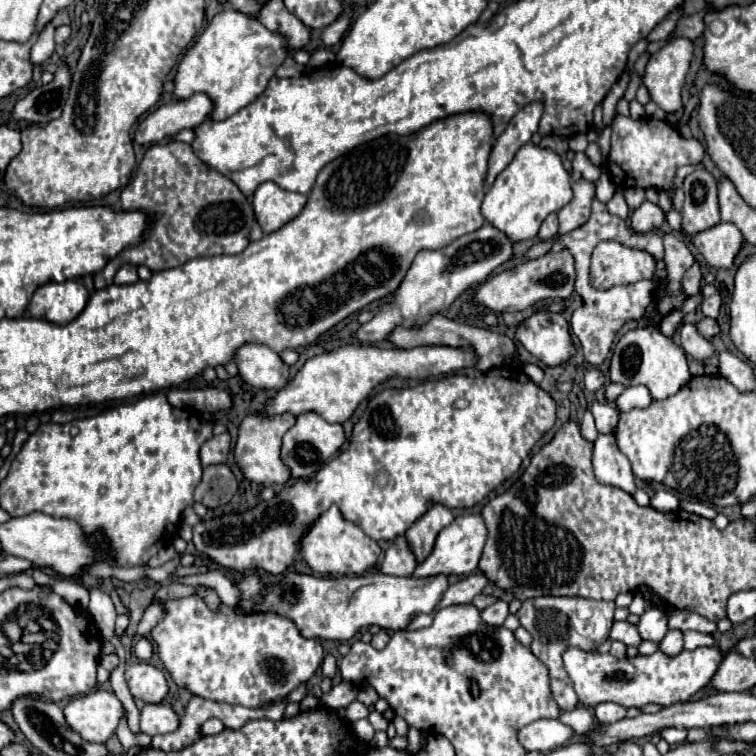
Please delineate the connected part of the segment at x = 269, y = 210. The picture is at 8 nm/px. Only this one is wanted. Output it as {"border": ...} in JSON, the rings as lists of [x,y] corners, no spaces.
{"border":[[[266,181],[254,191],[252,205],[262,231],[272,233],[302,211],[306,205],[306,195],[284,191],[276,183]]]}

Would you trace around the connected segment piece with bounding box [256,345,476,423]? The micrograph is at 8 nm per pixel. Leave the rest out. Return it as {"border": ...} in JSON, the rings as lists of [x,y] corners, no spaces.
{"border":[[[344,345],[330,353],[316,355],[308,359],[302,369],[288,381],[284,387],[276,391],[272,399],[266,401],[264,409],[256,415],[282,415],[292,413],[294,417],[314,411],[330,423],[342,423],[352,417],[362,399],[370,395],[370,391],[386,381],[388,377],[414,377],[428,379],[450,375],[460,369],[476,367],[476,353],[472,347],[446,347],[446,345],[430,345],[416,349],[378,349],[374,345]]]}

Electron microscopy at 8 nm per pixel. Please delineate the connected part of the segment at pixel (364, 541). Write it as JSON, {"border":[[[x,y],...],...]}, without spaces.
{"border":[[[330,507],[316,521],[316,525],[310,527],[308,535],[302,539],[302,557],[312,567],[312,571],[324,573],[324,575],[330,573],[332,577],[362,575],[364,571],[376,567],[380,553],[382,553],[380,545],[374,539],[370,539],[368,535],[364,535],[364,531],[358,525],[342,519],[342,515],[336,507]]]}

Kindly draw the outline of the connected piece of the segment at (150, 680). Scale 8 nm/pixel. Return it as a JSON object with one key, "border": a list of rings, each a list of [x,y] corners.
{"border":[[[146,662],[132,663],[126,669],[130,693],[144,703],[162,703],[168,695],[168,683],[162,671]]]}

